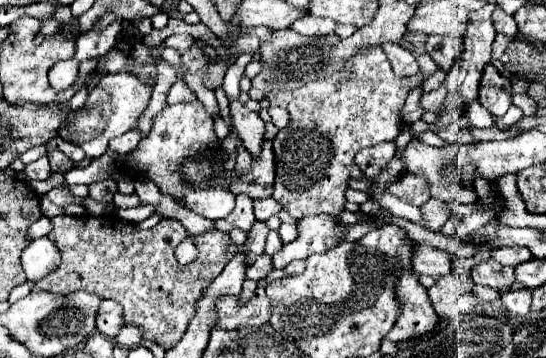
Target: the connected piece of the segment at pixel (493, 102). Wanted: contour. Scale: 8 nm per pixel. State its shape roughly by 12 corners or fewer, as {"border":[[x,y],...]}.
{"border":[[487,66],[479,104],[503,118],[511,106],[511,80]]}

